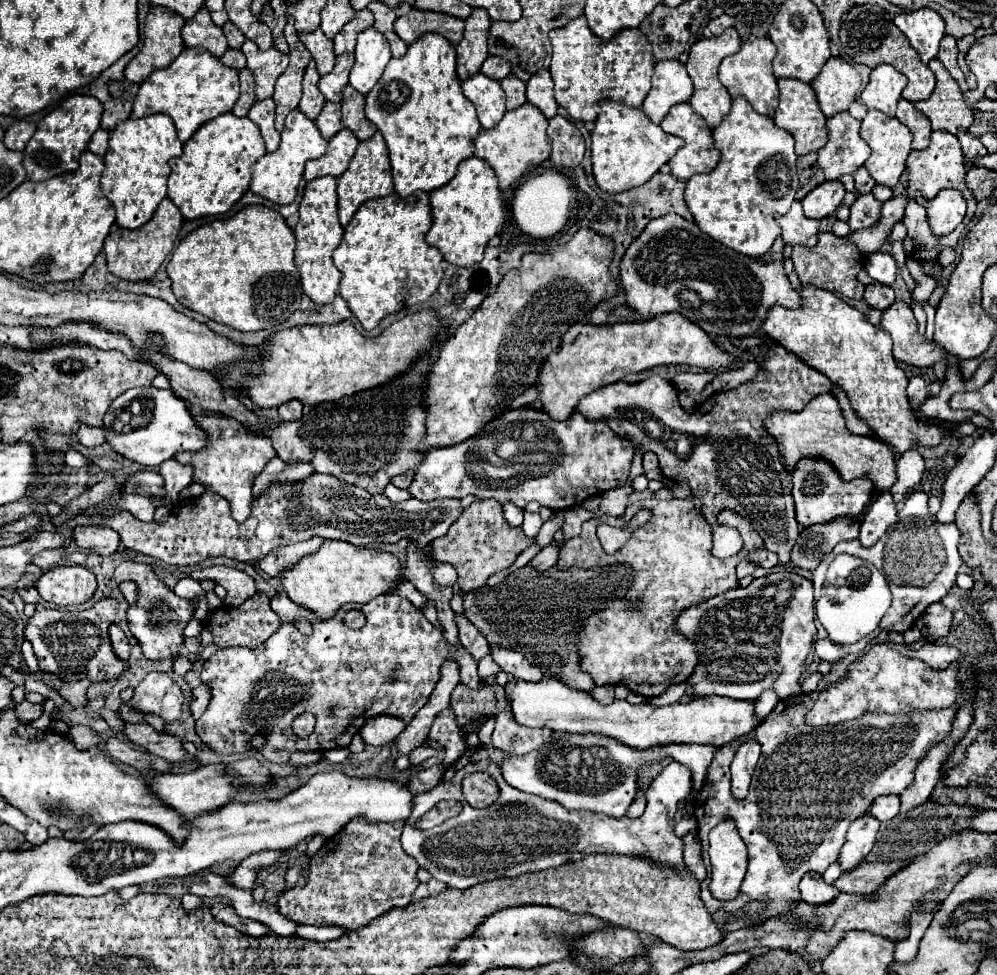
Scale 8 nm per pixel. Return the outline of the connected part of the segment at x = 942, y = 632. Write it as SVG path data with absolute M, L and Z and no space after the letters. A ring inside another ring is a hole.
M931 604L925 614L923 614L923 622L927 624L929 628L929 636L933 640L937 638L943 638L949 634L949 628L951 628L951 610L947 610L943 604Z

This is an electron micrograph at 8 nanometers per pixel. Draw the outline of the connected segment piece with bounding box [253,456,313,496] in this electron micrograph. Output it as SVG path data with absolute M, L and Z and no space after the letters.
M275 456L265 468L263 472L257 476L255 484L253 484L253 496L263 494L263 490L269 486L269 482L295 482L295 480L303 480L313 472L311 464L287 464L283 460L279 460L279 456Z

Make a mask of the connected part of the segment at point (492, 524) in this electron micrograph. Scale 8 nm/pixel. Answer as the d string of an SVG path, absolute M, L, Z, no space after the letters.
M475 500L461 512L459 520L451 524L445 536L431 542L431 556L435 556L437 562L451 564L457 570L459 588L463 592L471 592L481 588L495 572L507 570L531 544L533 538L525 536L521 528L511 528L505 522L501 504L497 500Z

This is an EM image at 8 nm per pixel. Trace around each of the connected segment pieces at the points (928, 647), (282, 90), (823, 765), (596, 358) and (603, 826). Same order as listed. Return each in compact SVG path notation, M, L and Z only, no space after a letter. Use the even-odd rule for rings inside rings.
M933 642L925 644L919 650L909 650L907 646L901 646L899 650L905 656L923 660L933 670L945 670L951 662L961 662L963 660L963 656L955 648L951 648L951 646L939 646L939 644L933 644Z
M287 18L287 26L285 26L285 40L291 48L289 52L289 66L287 70L277 78L275 82L275 94L273 94L273 100L275 100L275 106L277 106L277 114L275 114L275 128L281 132L283 130L283 122L285 122L285 116L297 108L299 100L301 100L301 78L303 78L303 72L311 60L311 54L309 50L301 44L299 40L299 34L295 30L295 20L293 18Z
M858 654L845 655L839 660L842 662L832 665L831 671L822 677L815 691L779 700L777 706L771 710L771 714L759 726L755 726L747 736L741 736L739 740L725 744L715 752L715 760L711 760L711 768L707 768L707 780L705 780L703 788L699 790L697 802L695 802L697 834L699 834L702 846L701 856L707 866L707 878L701 884L701 900L705 902L709 912L715 912L715 910L737 912L751 900L763 900L769 904L769 908L765 910L767 918L785 912L791 902L801 900L799 880L807 872L823 874L827 870L827 866L837 860L849 824L857 816L867 812L871 802L877 796L901 794L913 782L913 772L919 766L919 762L927 756L927 752L937 742L941 742L947 736L953 716L955 716L955 708L913 712L909 718L907 716L887 716L887 714L865 714L863 718L857 718L853 722L845 722L845 724L837 726L837 730L835 728L825 730L825 734L819 734L813 728L809 728L805 724L805 714L811 710L811 706L824 688L847 676L848 667L857 660L857 656ZM751 738L761 744L761 758L757 762L755 774L753 774L749 796L745 800L739 800L731 794L730 765L737 748ZM723 818L735 820L737 830L741 830L739 834L745 840L748 851L748 866L739 896L729 902L723 902L723 900L719 902L709 892L712 867L710 859L707 858L707 848L709 848L707 834Z
M663 314L651 320L613 324L613 326L593 326L593 324L573 324L563 334L559 350L543 362L539 380L535 388L539 390L541 410L549 412L553 420L567 420L577 402L593 390L607 384L623 380L627 374L637 374L655 366L683 364L699 368L731 368L735 358L717 346L707 332L697 324L691 324L685 316Z
M469 748L465 750L465 754L451 764L441 782L449 782L449 798L459 800L463 804L463 812L447 822L443 822L441 826L435 826L431 830L417 830L413 826L407 828L407 824L413 824L411 820L405 822L403 834L401 834L401 846L403 850L417 860L417 864L421 868L425 868L435 880L445 882L449 888L471 888L475 884L481 882L489 882L489 880L497 880L497 878L515 878L521 874L529 874L529 872L541 872L547 868L557 868L565 862L571 860L581 860L589 854L625 854L625 856L633 856L633 858L643 858L651 864L657 864L659 868L671 868L671 870L685 870L685 862L683 862L683 840L679 836L675 836L673 832L673 818L677 812L677 802L683 800L689 790L691 790L691 772L677 762L671 762L665 770L661 770L661 774L651 782L649 790L647 790L647 808L643 812L643 816L639 818L607 818L607 816L595 816L595 814L583 814L583 812L567 812L563 806L559 806L557 802L551 800L543 800L539 796L533 794L525 794L521 790L515 790L513 786L507 786L501 773L501 768L487 754L483 754L483 748ZM477 770L485 770L489 774L493 774L493 778L497 780L499 788L501 788L501 798L485 810L477 810L471 808L463 794L461 794L461 780L465 778L465 774L471 774Z

